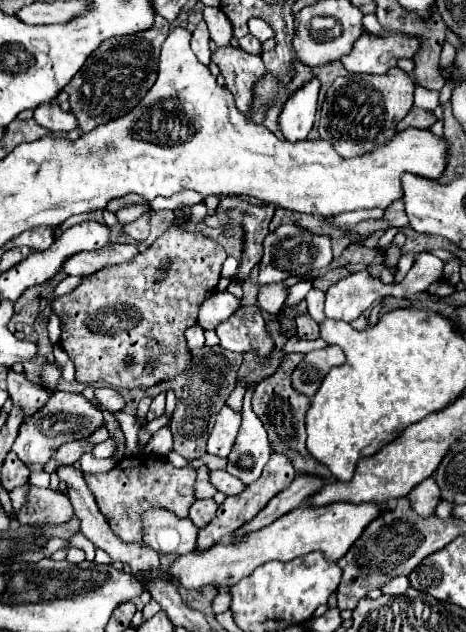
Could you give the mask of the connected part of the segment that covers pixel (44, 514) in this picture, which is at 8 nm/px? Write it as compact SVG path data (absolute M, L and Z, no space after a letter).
M30 486L24 508L18 512L20 524L42 524L42 522L66 522L72 518L72 504L66 494L52 488Z

